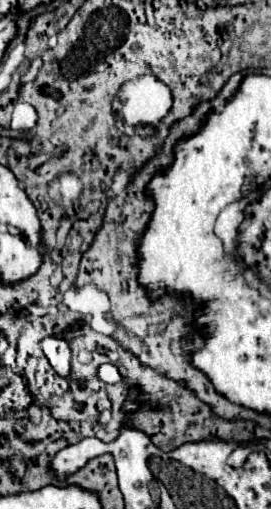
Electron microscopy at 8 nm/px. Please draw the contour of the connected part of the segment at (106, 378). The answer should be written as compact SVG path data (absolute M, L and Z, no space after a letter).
M101 365L99 367L99 377L107 384L116 384L123 381L123 375L115 365Z

